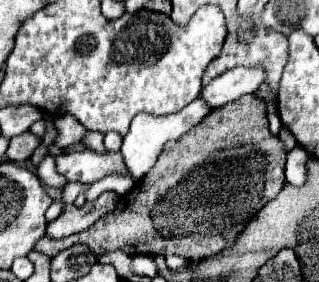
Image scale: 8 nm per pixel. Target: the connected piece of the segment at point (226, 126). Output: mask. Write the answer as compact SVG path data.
M243 95L233 103L213 109L211 115L187 131L187 135L165 143L153 169L133 187L133 191L119 197L115 211L103 215L103 219L79 235L59 241L49 241L43 237L35 245L35 251L55 257L65 249L83 243L97 257L111 251L125 251L127 255L179 255L189 261L201 261L233 245L235 237L249 223L251 215L255 215L267 201L277 197L285 183L283 167L287 153L283 143L269 133L267 111L263 107L265 105L255 99L255 95Z

